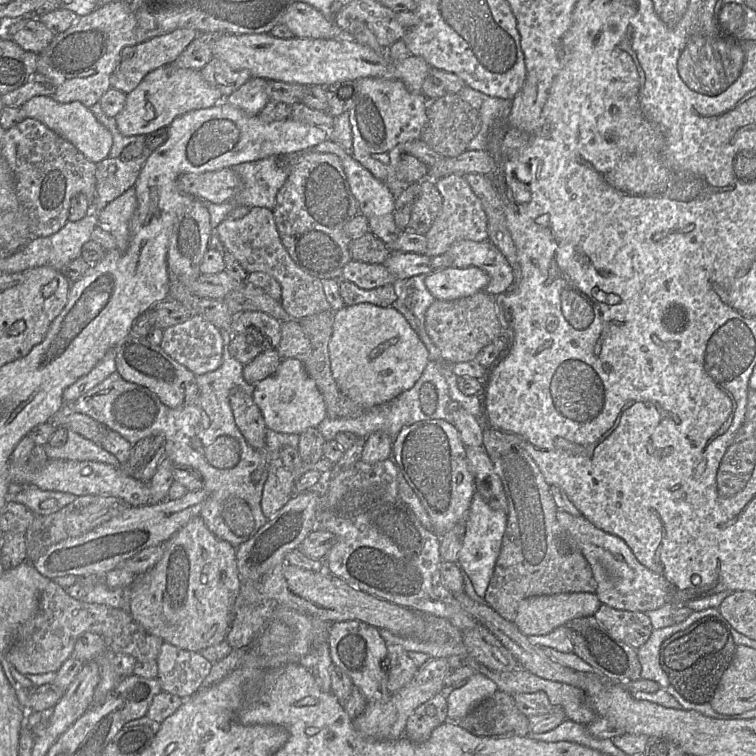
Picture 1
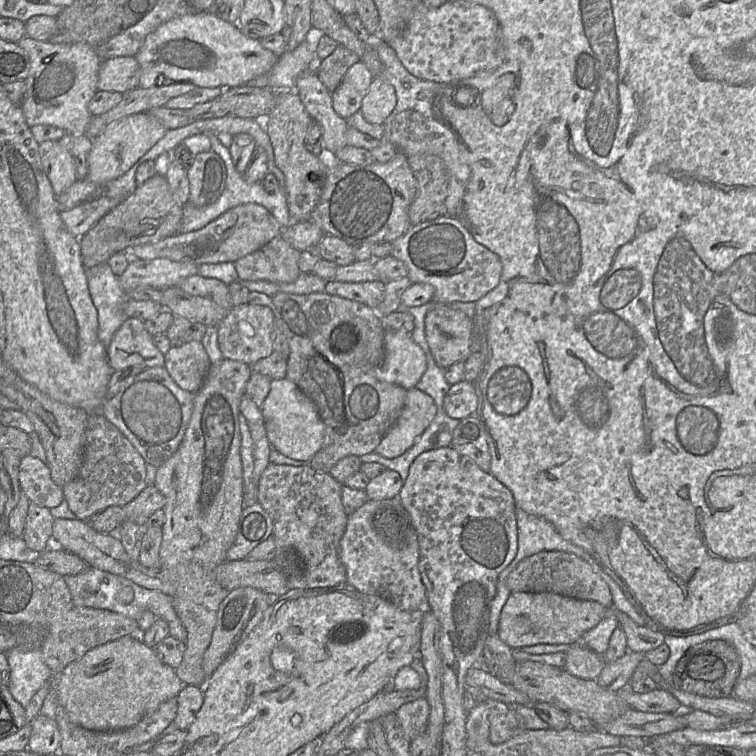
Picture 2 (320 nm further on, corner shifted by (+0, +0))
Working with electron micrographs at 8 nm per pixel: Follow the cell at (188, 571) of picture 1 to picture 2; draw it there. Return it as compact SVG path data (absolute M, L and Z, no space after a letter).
M223 359L217 364L211 364L205 381L196 392L192 416L182 442L177 451L157 467L153 483L164 497L162 509L165 515L165 522L161 527L161 566L157 572L161 580L175 586L176 590L171 601L187 632L184 656L175 671L184 684L200 688L204 687L207 680L202 666L203 655L211 641L218 607L228 594L228 591L216 581L213 569L225 561L226 552L236 537L243 510L244 480L240 454L239 414L240 403L251 373L250 365L235 360Z

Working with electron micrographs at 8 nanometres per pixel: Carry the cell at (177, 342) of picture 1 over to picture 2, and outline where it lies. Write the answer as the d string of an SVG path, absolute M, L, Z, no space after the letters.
M201 341L172 346L165 355L165 368L183 390L196 393L210 369L210 358Z

